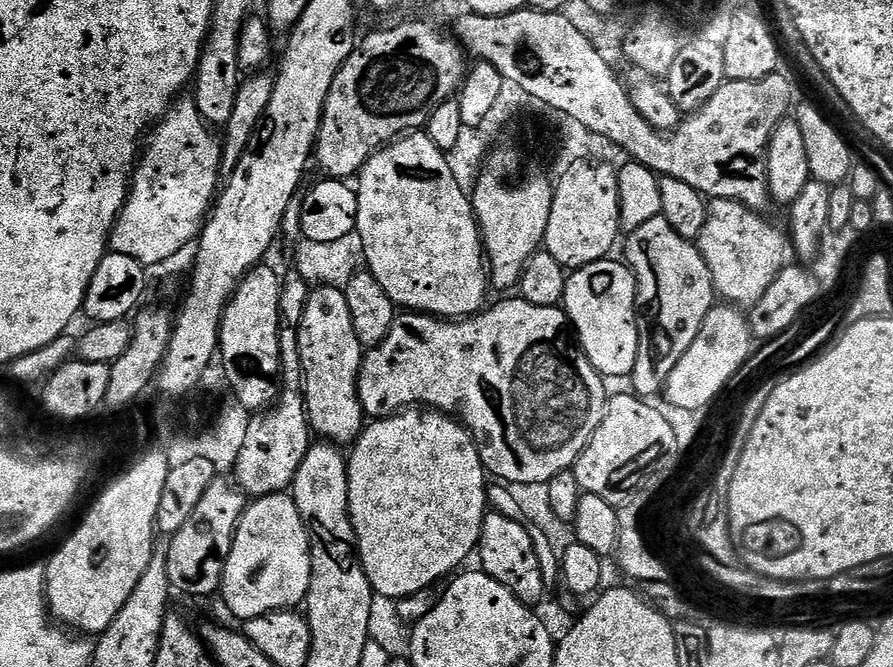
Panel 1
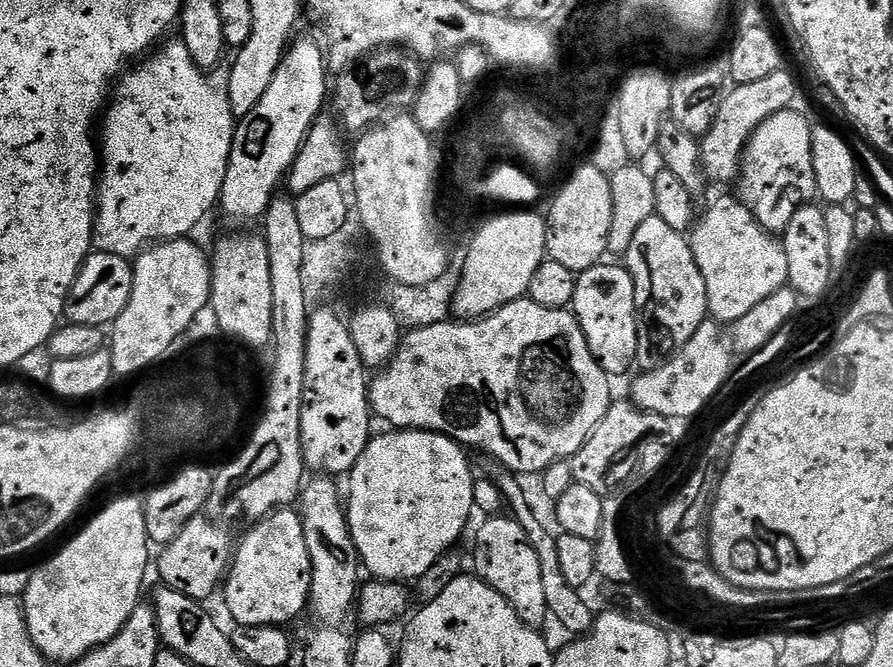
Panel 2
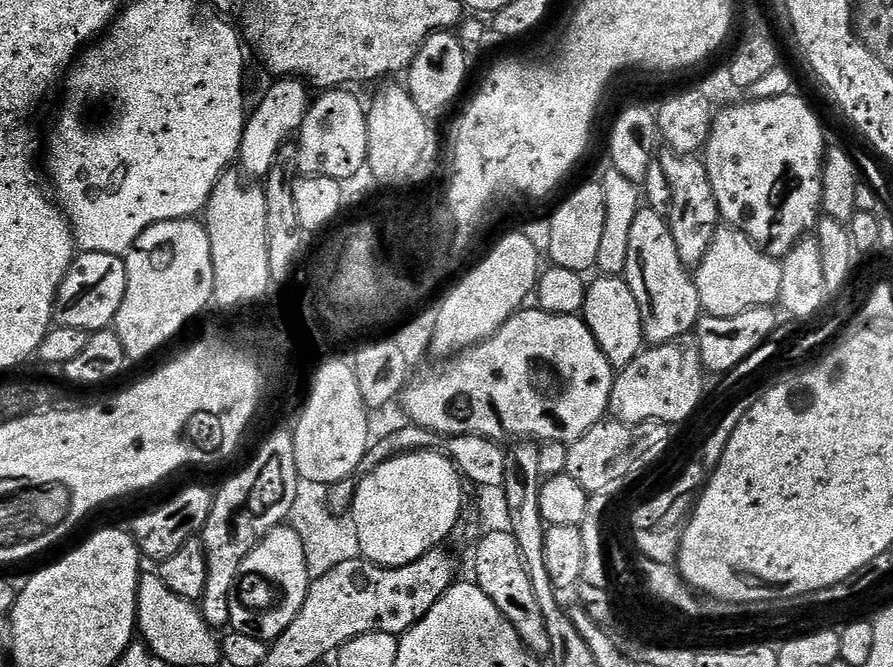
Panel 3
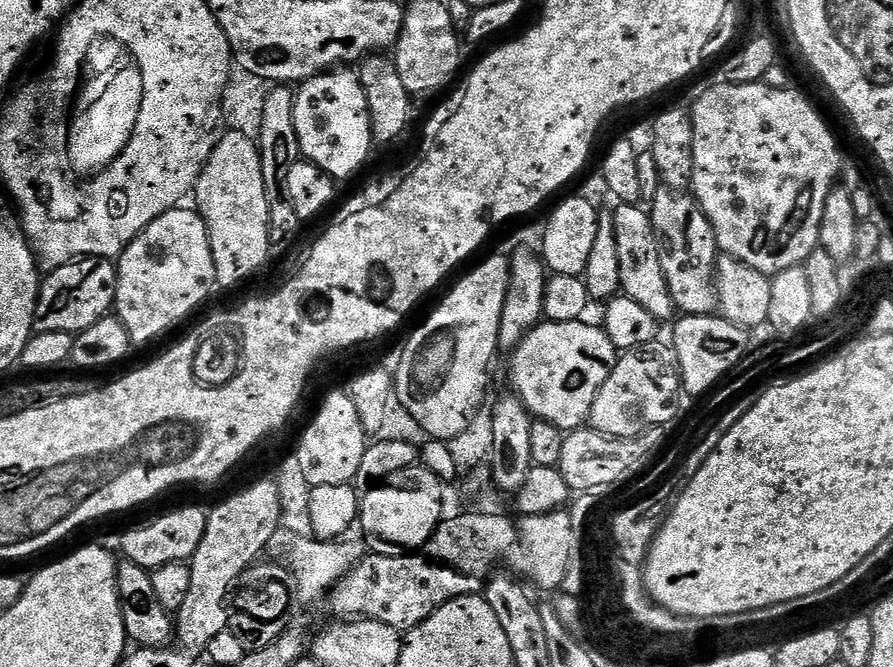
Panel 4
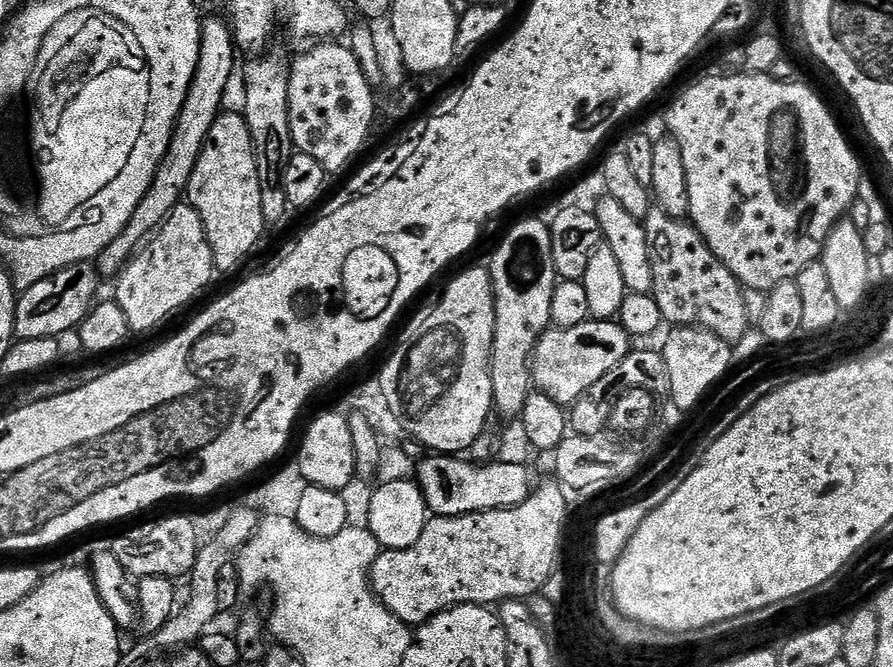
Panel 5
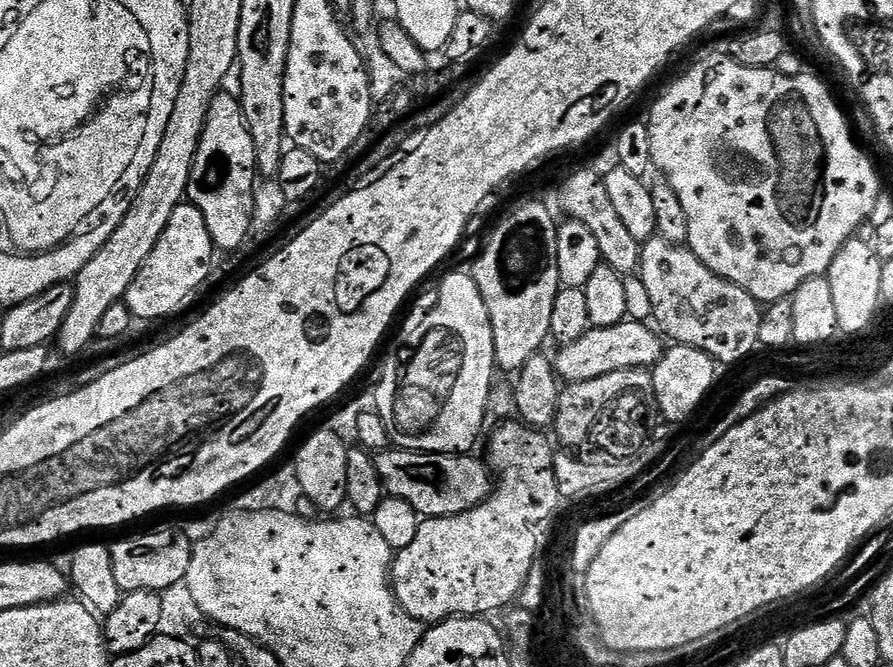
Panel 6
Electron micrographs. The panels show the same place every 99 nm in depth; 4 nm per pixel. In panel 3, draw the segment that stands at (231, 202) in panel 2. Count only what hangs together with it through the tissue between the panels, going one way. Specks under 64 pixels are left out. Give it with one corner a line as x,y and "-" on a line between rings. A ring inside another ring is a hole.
280,78
268,88
268,93
260,100
260,105
244,121
244,133
240,143
239,167
243,175
267,177
273,164
277,163
280,147
284,144
288,132
295,133
299,129
301,118
310,103
309,89
299,79

